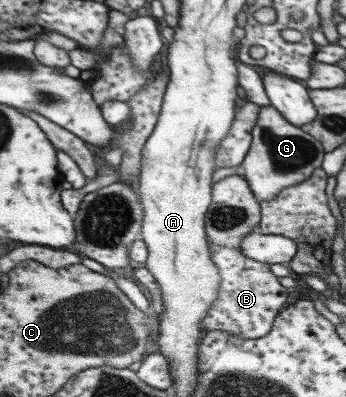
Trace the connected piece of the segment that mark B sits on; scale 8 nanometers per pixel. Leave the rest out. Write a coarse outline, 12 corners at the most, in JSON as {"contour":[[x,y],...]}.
{"contour":[[240,247],[210,258],[222,282],[206,331],[264,337],[286,302],[268,263]]}

